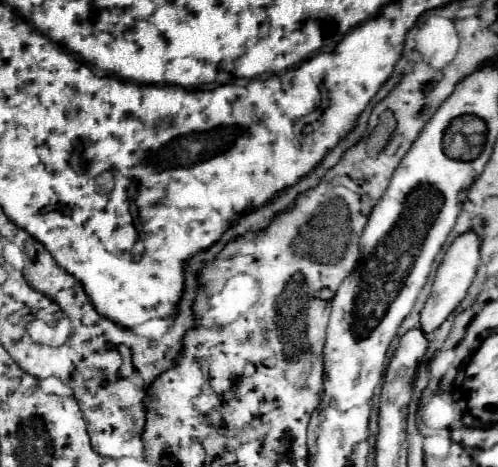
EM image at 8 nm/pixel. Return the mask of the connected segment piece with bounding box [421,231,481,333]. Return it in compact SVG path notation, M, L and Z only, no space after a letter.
M465 231L461 235L457 235L457 239L451 243L451 247L445 251L443 263L437 269L437 277L433 283L433 293L429 295L423 311L421 311L421 329L425 333L437 329L449 313L453 313L453 309L461 303L461 299L465 297L477 267L481 263L481 235L477 235L477 231Z

